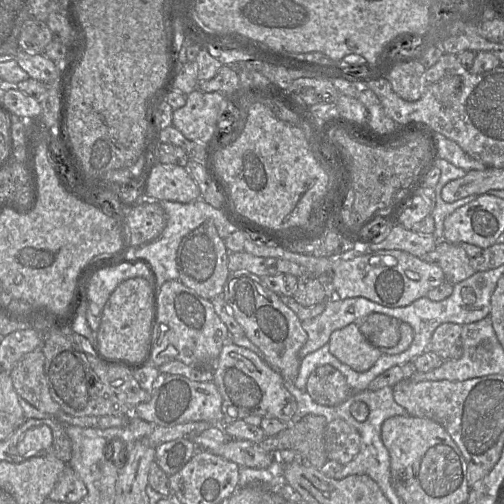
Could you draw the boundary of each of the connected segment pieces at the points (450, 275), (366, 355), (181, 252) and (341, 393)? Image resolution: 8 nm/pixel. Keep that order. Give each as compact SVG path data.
M439 240L435 249L424 254L421 258L426 262L438 265L444 272L445 280L452 284L457 284L475 273L465 250L460 245L445 240Z
M355 323L333 331L328 345L334 357L357 372L369 370L382 355L381 350L364 337Z
M205 221L185 236L177 250L176 262L179 281L199 296L211 300L224 291L229 276L229 251L224 240L218 235L213 221Z
M329 364L318 366L308 377L306 391L317 404L337 406L354 392L344 375Z

